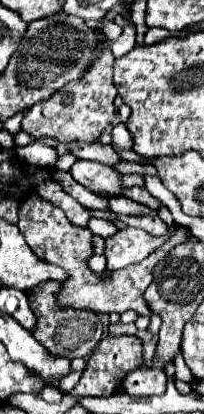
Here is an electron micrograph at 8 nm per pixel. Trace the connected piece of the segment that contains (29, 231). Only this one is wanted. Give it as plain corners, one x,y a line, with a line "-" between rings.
28,197
28,201
24,201
24,205
20,205
18,229
22,231
26,243
38,255
38,259
58,265
68,273
68,279
62,281
62,291
58,291
58,295
56,295
56,303
60,307
88,309
94,313
124,313
128,309
134,309
138,315
144,315
144,317
152,317
152,311
146,305
142,293
152,283
154,265
162,257
166,257
166,253
172,247
186,241
186,237
188,237
186,233
180,233
180,237
172,237
172,241
168,241
168,245
162,245
160,249
156,249
156,253
152,253
144,261
128,265
118,271
110,271
108,277
102,277
100,273
96,273
88,267
88,259
92,257
92,231
86,227
82,229
76,225
68,225
64,211
58,209
56,205
52,205
50,201
44,201
42,197

